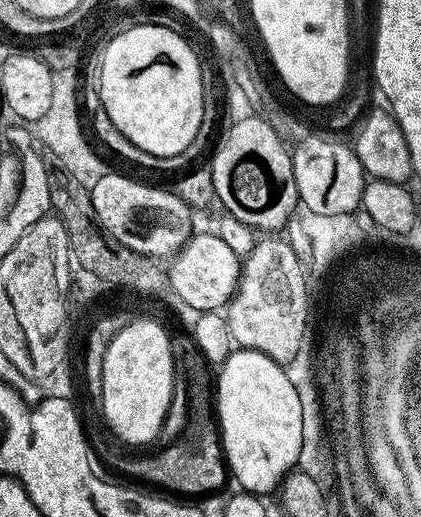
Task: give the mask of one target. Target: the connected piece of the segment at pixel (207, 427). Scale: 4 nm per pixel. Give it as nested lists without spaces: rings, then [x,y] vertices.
[[[185,335],[178,341],[176,338],[173,360],[180,384],[181,381],[185,384],[185,393],[189,396],[189,418],[186,419],[181,434],[166,449],[149,453],[146,457],[132,457],[128,448],[117,447],[121,449],[113,449],[109,453],[109,465],[129,477],[134,477],[137,480],[134,482],[144,483],[154,490],[197,499],[200,493],[215,492],[224,483],[225,477],[227,481],[225,451],[221,444],[219,422],[215,416],[215,377],[212,372],[209,374],[210,362],[206,361],[192,336]]]

